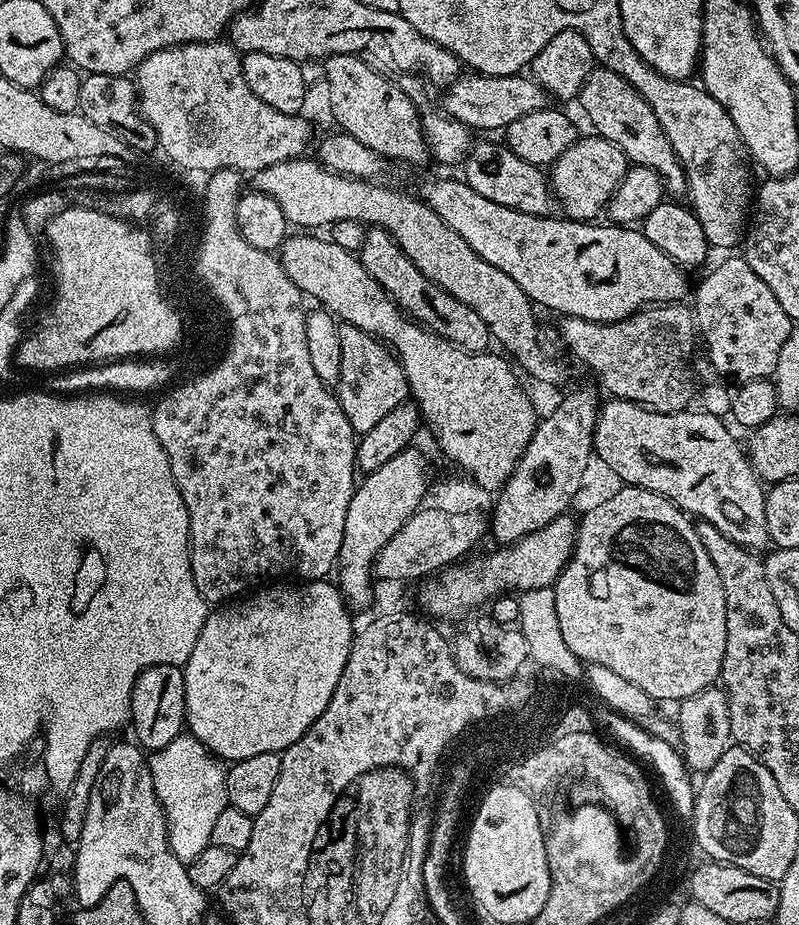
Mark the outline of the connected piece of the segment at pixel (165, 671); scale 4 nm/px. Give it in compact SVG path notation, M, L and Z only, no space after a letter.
M155 664L144 668L134 682L130 728L136 731L135 743L149 753L174 742L186 728L184 715L184 669L178 664Z

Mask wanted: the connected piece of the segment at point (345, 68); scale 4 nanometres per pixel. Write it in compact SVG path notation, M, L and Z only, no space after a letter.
M356 54L330 56L323 64L324 80L328 83L328 108L336 119L335 127L339 131L358 138L362 146L374 150L385 161L397 160L400 164L429 162L429 146L423 132L421 109L416 109L415 102L394 81L387 80L383 71Z

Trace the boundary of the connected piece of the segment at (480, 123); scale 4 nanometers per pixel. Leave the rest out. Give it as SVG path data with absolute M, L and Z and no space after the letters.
M468 72L458 76L451 84L445 87L444 105L445 114L463 123L467 128L478 132L478 130L501 131L514 122L517 118L522 118L523 114L533 113L534 110L544 109L549 105L550 97L543 87L529 75L516 73L512 76L486 76L480 73Z

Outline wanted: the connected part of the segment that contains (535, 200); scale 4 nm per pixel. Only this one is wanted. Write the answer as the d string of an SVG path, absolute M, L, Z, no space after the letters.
M484 140L473 143L471 152L462 163L462 179L482 198L490 198L490 202L498 202L498 206L510 206L514 210L522 210L535 216L553 215L554 193L547 175L544 176L539 167L511 152L503 143L491 144Z

